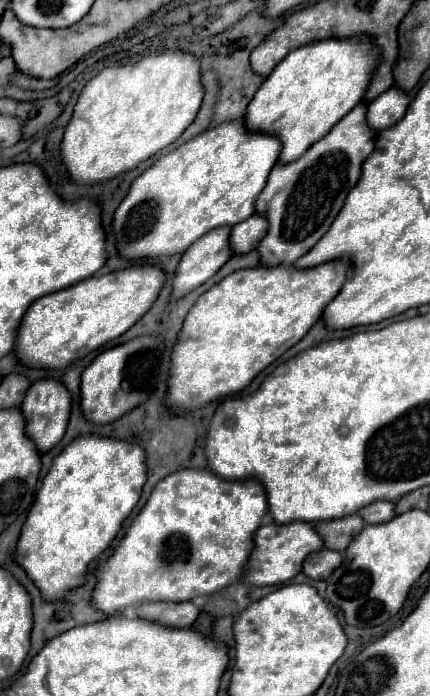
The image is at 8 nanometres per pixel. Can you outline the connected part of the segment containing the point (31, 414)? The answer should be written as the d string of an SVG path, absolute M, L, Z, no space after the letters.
M43 377L43 379L37 379L29 387L21 409L23 409L23 415L25 415L25 423L27 423L27 427L25 427L27 435L35 441L39 451L45 453L51 447L55 447L65 435L69 415L71 415L71 393L61 381L51 379L51 377Z

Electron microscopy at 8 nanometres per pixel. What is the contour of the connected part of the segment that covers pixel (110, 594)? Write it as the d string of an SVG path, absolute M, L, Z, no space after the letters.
M181 469L177 473L171 473L169 477L165 477L163 481L159 481L151 493L151 497L147 499L145 507L139 511L139 515L131 521L125 537L119 541L119 545L113 549L113 553L109 555L109 559L105 559L99 569L97 569L97 585L93 591L93 599L91 605L105 613L107 617L115 617L121 615L125 607L133 607L139 603L147 603L147 601L167 601L167 603L183 603L183 601L193 601L199 595L211 595L227 585L231 585L233 581L239 581L243 575L243 565L249 559L249 553L253 549L253 533L255 529L261 525L263 517L267 513L267 497L265 497L265 489L257 483L257 481L225 481L219 479L217 475L213 475L207 469Z

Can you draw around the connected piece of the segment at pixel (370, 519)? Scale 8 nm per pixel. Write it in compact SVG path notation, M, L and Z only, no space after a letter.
M375 501L371 503L369 507L363 507L359 511L359 517L365 521L365 523L385 523L389 519L395 517L393 513L393 503L391 501Z

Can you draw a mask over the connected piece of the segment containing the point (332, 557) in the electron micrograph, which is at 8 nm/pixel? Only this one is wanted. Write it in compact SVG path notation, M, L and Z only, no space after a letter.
M315 551L311 553L305 563L303 563L303 573L309 579L327 579L331 575L331 571L335 571L335 567L339 567L341 563L341 553L337 551Z

